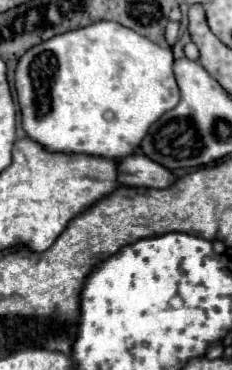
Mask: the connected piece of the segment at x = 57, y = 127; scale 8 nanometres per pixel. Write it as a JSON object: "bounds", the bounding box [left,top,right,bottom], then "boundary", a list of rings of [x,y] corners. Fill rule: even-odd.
{"bounds":[16,20,180,158],"boundary":[[[100,20],[96,24],[90,24],[86,28],[78,28],[60,36],[54,36],[34,48],[30,48],[18,62],[16,68],[16,94],[18,94],[18,104],[20,104],[20,112],[22,112],[22,128],[26,130],[26,134],[44,146],[44,150],[48,152],[60,152],[60,154],[88,154],[88,156],[102,156],[102,158],[126,158],[138,152],[142,138],[146,136],[148,128],[170,108],[174,108],[180,100],[178,94],[178,86],[174,80],[173,72],[174,57],[170,48],[162,48],[150,40],[146,40],[144,36],[138,36],[134,30],[130,28],[122,28],[122,24],[114,24],[110,20]]]}

